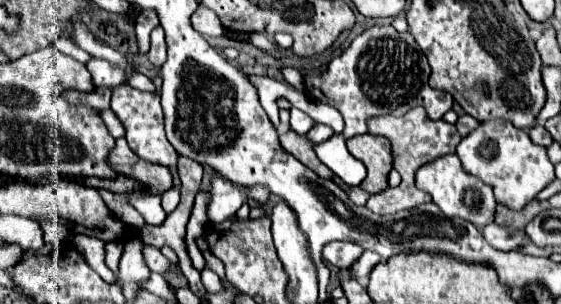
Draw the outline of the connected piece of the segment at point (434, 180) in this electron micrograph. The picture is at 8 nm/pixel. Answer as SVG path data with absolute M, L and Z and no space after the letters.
M443 155L443 157L435 159L433 163L425 163L423 167L417 169L415 183L421 191L431 195L433 203L445 213L445 217L461 217L461 219L477 225L477 229L481 229L493 221L495 207L497 207L493 189L489 189L489 185L485 185L477 177L467 175L463 171L457 155Z

